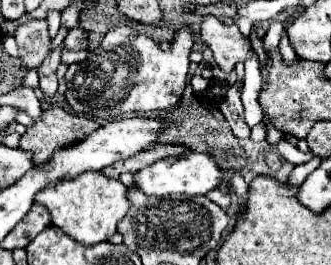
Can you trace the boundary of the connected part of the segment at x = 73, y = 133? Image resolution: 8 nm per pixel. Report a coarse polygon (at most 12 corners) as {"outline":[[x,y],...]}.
{"outline":[[51,103],[19,149],[45,163],[55,149],[81,141],[97,121]]}

